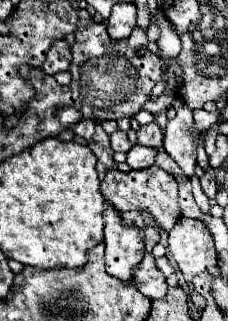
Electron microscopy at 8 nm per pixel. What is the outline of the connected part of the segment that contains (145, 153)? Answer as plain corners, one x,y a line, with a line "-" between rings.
136,144
136,146
132,146
132,150
128,152
128,160
126,160
126,162
130,164
130,168
142,170
142,168
148,168
148,166
154,164
154,154
156,154
154,148
146,148
146,146

